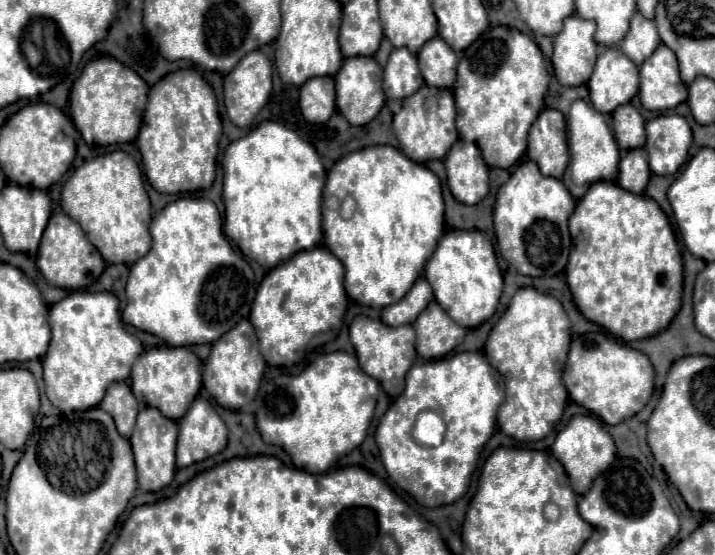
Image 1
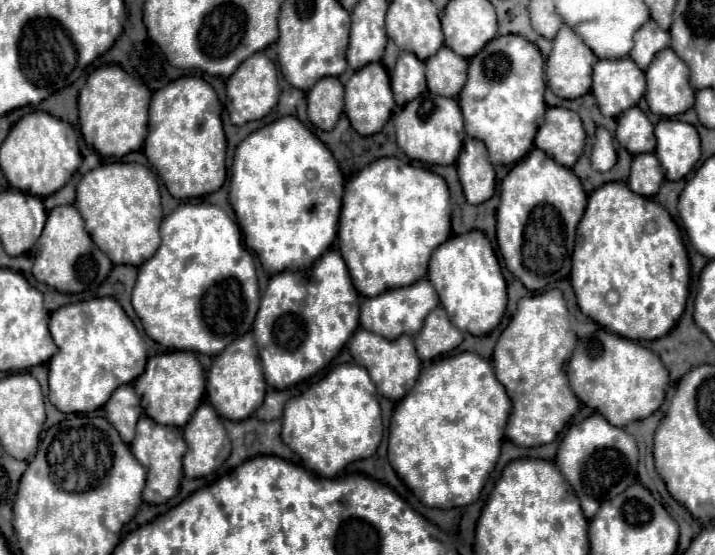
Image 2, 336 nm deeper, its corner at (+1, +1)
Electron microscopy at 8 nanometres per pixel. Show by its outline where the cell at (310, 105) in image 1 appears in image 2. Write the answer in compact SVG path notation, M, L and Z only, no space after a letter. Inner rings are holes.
M327 76L307 92L307 114L313 126L333 130L343 112L343 84Z

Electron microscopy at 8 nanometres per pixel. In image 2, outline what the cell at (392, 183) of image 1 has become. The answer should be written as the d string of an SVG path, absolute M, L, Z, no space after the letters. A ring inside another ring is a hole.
M379 158L347 180L339 216L337 242L339 252L349 268L351 280L359 294L377 296L389 288L411 286L415 280L425 278L431 252L449 236L451 236L449 188L439 174L397 158Z

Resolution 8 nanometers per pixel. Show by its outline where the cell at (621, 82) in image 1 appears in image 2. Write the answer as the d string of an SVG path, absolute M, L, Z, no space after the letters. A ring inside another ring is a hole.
M627 56L619 60L597 60L591 92L601 114L615 118L641 100L645 92L643 70Z

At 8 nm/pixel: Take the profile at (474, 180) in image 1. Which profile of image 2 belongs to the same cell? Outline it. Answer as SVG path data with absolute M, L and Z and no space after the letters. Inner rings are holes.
M465 138L457 158L457 174L469 204L481 204L495 192L495 170L487 158L487 148L481 140Z

